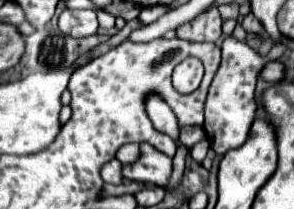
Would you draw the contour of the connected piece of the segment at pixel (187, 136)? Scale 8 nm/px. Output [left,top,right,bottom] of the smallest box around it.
[179,127,203,147]

